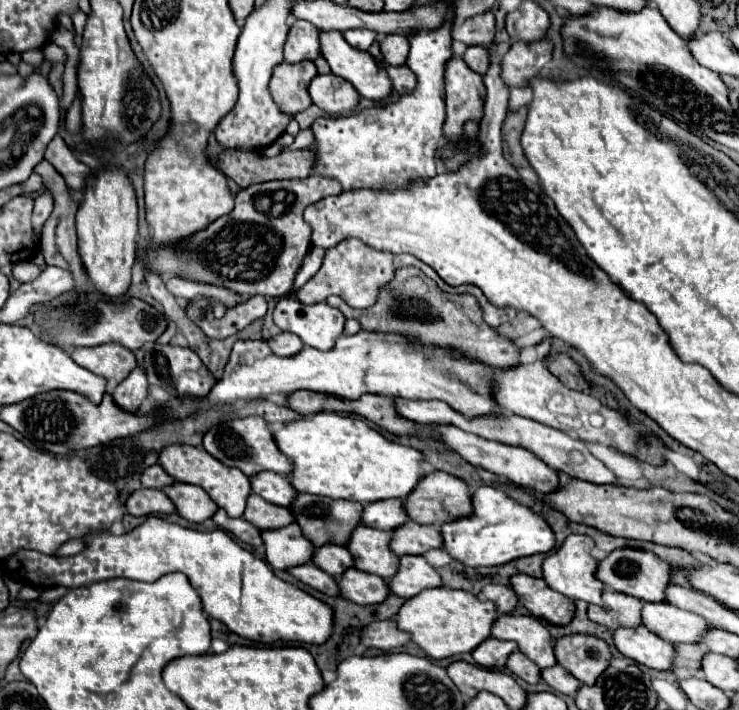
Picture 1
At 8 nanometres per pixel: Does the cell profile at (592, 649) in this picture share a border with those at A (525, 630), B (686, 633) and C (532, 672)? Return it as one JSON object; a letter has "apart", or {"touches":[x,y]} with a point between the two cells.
{"A":{"touches":[553,651]},"B":"apart","C":"apart"}

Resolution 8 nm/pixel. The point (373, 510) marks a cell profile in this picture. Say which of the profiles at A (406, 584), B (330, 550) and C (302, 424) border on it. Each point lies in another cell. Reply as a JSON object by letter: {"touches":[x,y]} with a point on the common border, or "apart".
{"A":"apart","B":"apart","C":{"touches":[383,499]}}

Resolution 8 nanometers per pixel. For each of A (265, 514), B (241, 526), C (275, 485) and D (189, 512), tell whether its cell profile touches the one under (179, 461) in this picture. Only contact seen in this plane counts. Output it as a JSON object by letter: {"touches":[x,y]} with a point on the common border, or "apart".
{"A":{"touches":[245,504]},"B":{"touches":[227,513]},"C":{"touches":[250,485]},"D":{"touches":[201,488]}}

